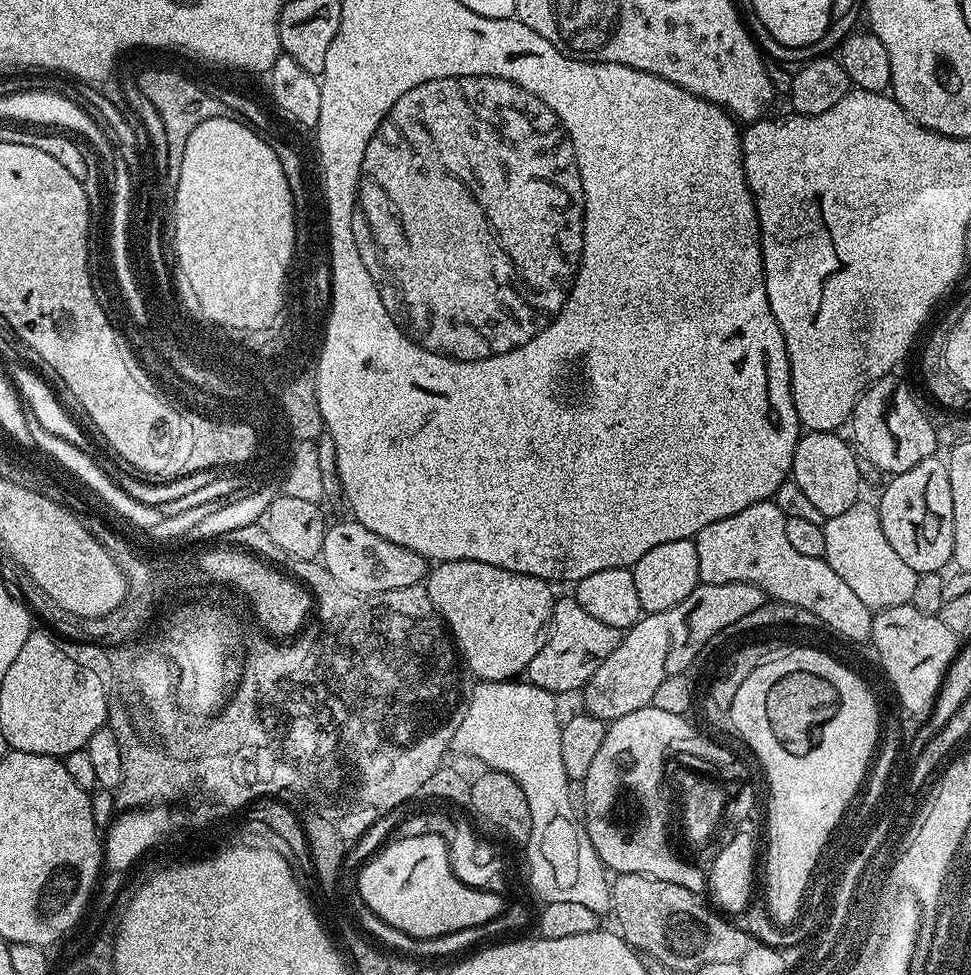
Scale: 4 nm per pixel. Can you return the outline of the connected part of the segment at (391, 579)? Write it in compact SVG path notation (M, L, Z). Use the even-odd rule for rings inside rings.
M342 522L342 526L328 528L319 559L330 578L351 592L402 590L402 586L424 584L430 571L429 561L422 554L414 554L414 550L406 550L396 542L386 542L386 538L366 530L359 522Z

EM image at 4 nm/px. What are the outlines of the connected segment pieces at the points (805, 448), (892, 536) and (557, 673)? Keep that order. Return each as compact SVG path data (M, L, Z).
M805 431L794 450L790 479L798 482L798 487L805 492L810 503L826 518L845 513L862 496L860 494L861 461L853 445L845 440L836 432Z
M931 456L910 470L895 473L878 501L882 531L895 553L917 574L940 572L952 560L954 546L954 498L950 498L950 474L943 459Z
M571 595L555 601L552 606L552 617L546 629L546 638L542 642L542 650L530 658L526 669L527 683L538 686L553 694L572 692L583 689L592 679L594 670L614 654L620 644L621 629L606 626L606 622L598 622L591 614L586 614L582 606Z

